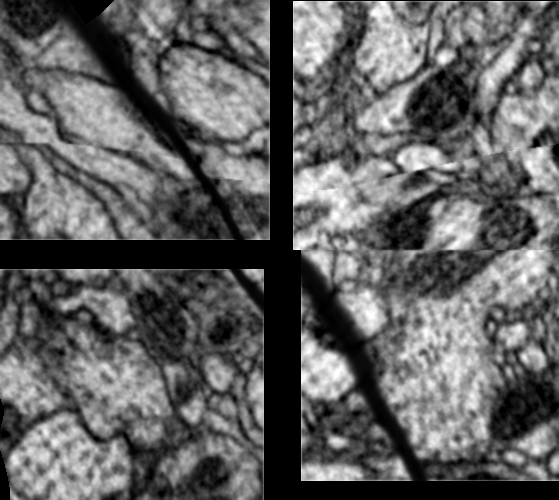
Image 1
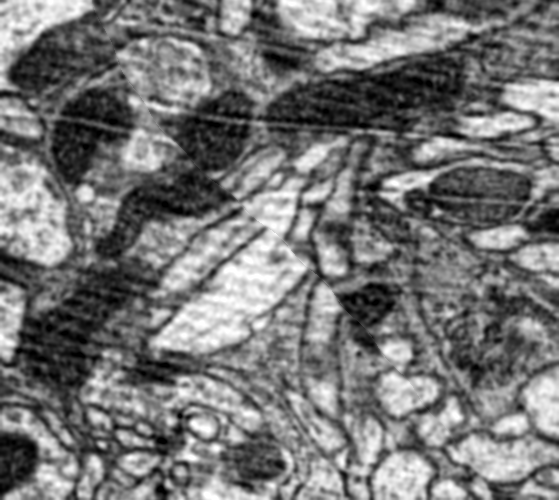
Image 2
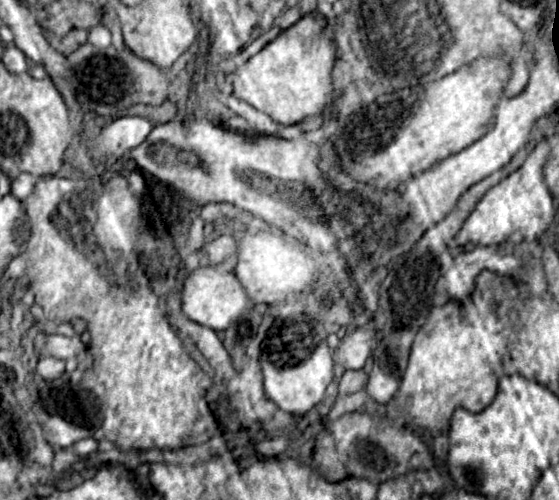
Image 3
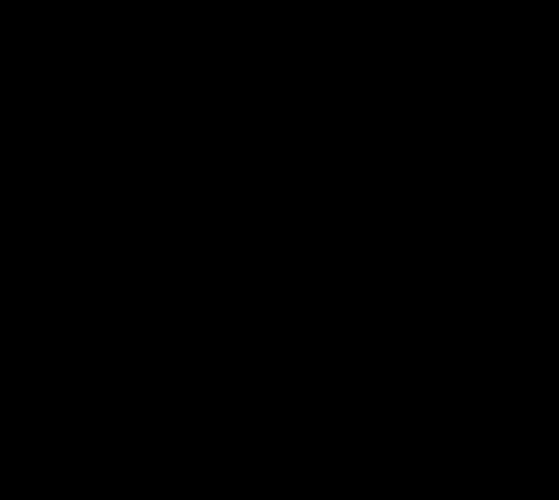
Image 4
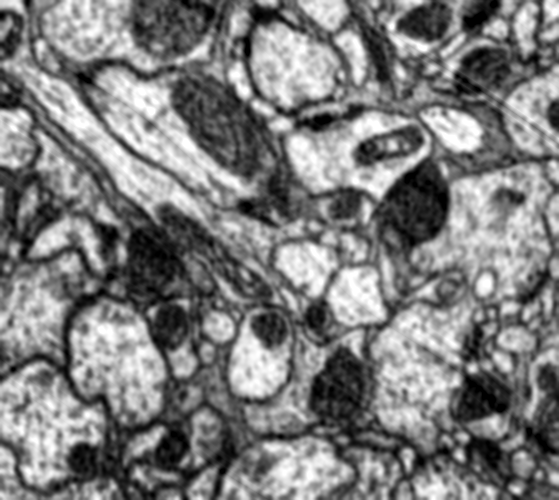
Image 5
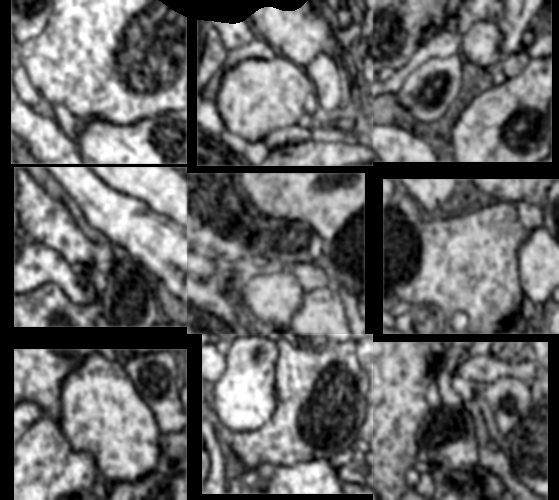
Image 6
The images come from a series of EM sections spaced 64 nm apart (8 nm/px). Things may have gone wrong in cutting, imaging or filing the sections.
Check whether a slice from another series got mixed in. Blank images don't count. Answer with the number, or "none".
2

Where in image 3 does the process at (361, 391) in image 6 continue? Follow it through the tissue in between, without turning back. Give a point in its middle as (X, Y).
(237, 401)

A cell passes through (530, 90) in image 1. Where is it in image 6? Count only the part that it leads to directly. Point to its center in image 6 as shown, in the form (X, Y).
(514, 65)

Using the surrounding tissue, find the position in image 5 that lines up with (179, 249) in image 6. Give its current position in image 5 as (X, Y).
(204, 224)

